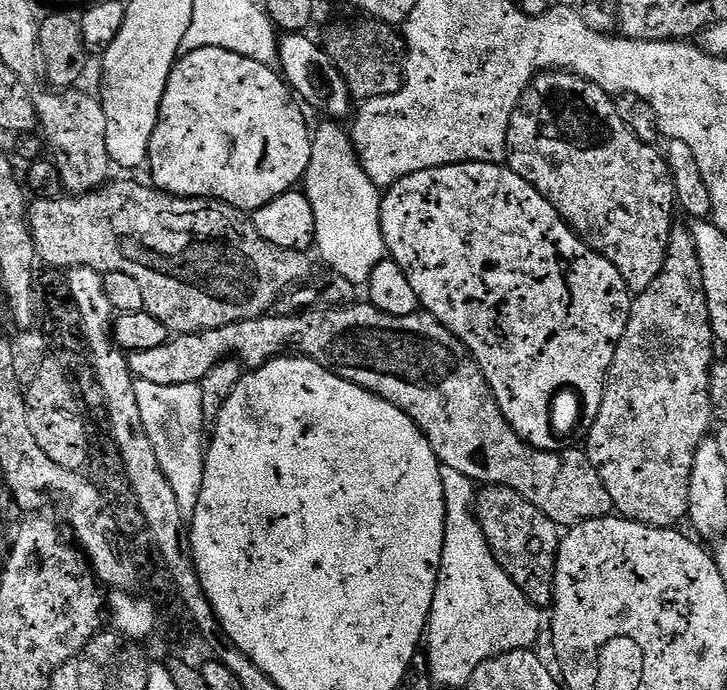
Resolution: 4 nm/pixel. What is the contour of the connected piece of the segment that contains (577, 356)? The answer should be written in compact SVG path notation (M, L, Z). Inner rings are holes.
M482 162L451 164L441 168L422 170L418 174L410 174L383 193L380 202L380 225L382 226L387 255L401 267L406 278L410 280L423 311L450 314L450 308L446 308L446 312L444 312L442 306L450 306L450 304L456 306L456 316L446 316L446 318L442 318L442 323L460 340L463 336L469 336L469 338L466 338L468 351L478 352L476 360L478 366L482 370L482 374L486 378L486 382L490 386L490 390L494 394L494 398L510 427L527 444L538 450L562 452L565 448L583 445L588 439L588 430L592 427L594 418L598 418L598 410L602 406L602 398L604 397L604 386L608 382L608 371L614 362L618 342L626 330L626 322L634 299L633 293L629 292L622 274L618 274L615 266L606 258L602 258L597 254L589 244L585 244L569 228L568 223L560 217L558 210L554 210L551 202L533 184L526 182L518 174L514 174L511 168L504 164L483 164ZM454 290L456 290L456 302L448 302L448 298L444 298L444 296L448 292L454 292ZM498 308L502 308L500 314L506 314L504 318L508 318L512 314L512 322L517 322L516 326L514 324L512 324L512 328L500 326L502 335L500 344L475 344L476 338L474 336L476 334L472 334L472 332L482 330L482 320L486 318L486 314L488 314L488 318L494 318L490 314L492 312L496 314ZM559 396L560 404L556 404L552 408L552 403Z

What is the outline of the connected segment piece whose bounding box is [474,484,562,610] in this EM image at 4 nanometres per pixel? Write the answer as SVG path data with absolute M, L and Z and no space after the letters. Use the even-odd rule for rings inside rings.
M489 484L476 494L474 511L486 534L486 542L502 570L510 574L514 586L526 594L534 607L544 610L552 603L554 578L556 577L556 555L562 539L561 529L538 506L526 502L522 494L506 486Z

